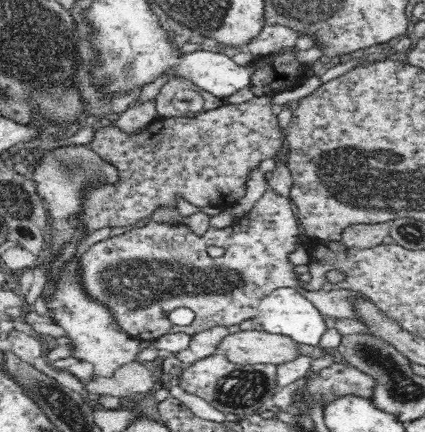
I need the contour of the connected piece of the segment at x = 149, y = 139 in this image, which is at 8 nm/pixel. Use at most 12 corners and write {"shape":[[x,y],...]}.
{"shape":[[272,97],[157,117],[88,144],[84,236],[176,196],[227,208],[282,148]]}

